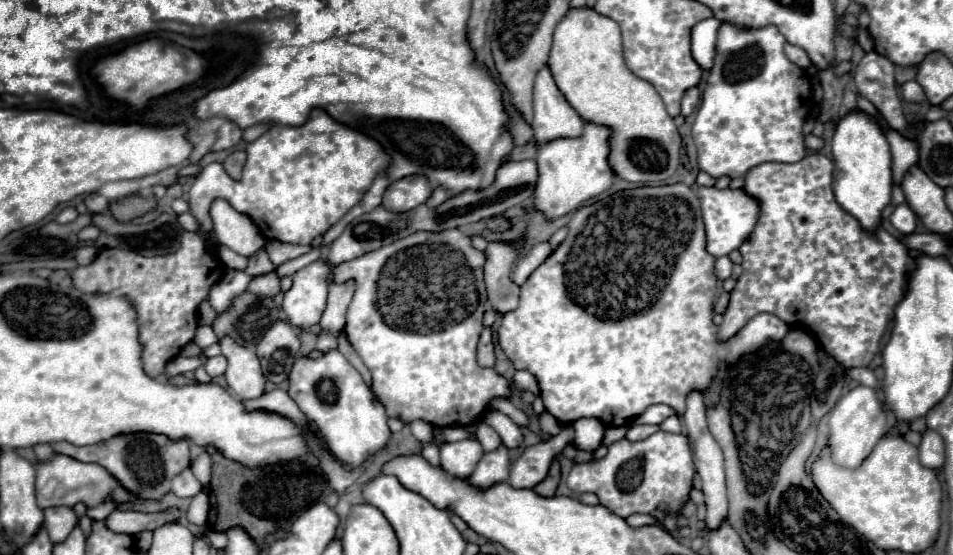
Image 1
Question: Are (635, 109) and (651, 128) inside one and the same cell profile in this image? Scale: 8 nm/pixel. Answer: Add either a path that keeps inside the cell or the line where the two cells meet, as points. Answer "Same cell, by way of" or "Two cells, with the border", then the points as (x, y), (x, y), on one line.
Same cell, by way of (651, 113)

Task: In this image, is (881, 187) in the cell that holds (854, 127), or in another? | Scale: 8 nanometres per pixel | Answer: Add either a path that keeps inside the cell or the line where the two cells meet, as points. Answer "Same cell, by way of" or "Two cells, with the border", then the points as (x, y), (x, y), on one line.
Same cell, by way of (856, 158)

